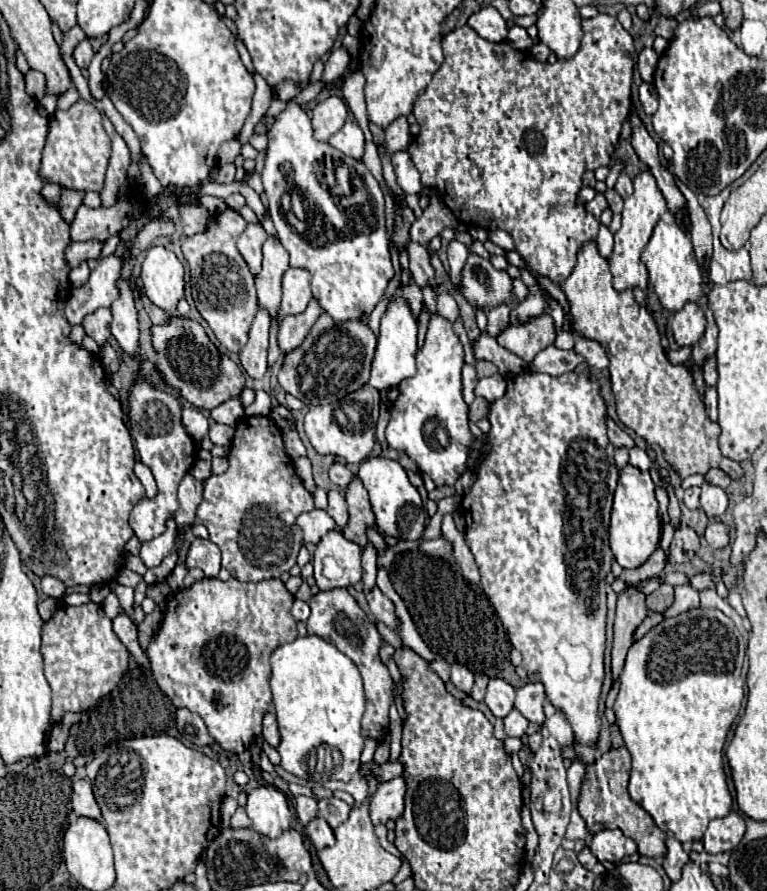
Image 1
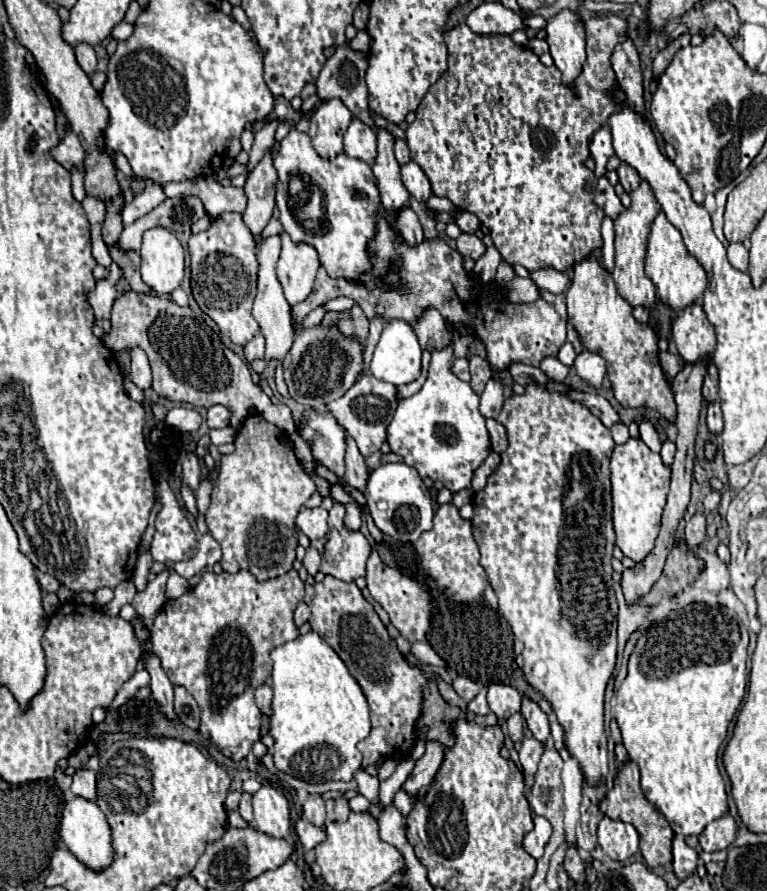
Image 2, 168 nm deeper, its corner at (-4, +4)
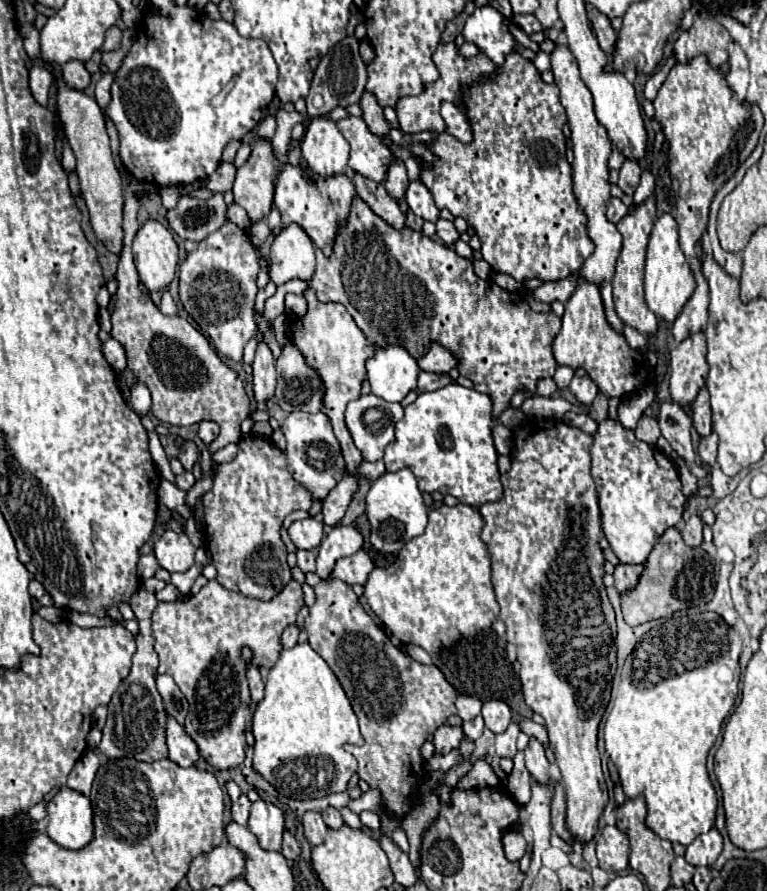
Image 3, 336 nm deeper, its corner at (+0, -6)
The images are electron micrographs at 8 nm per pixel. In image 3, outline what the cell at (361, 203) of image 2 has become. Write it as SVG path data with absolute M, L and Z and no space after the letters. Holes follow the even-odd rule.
M286 162L284 168L274 178L274 206L282 214L282 226L298 224L314 242L316 248L324 252L324 256L332 254L332 246L340 230L348 222L348 214L352 208L356 194L356 186L350 176L346 174L334 174L334 176L320 176L312 168L306 168L302 164L290 164Z

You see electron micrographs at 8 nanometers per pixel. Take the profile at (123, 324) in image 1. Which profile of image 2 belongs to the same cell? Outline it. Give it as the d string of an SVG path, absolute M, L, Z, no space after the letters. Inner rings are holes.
M132 348L130 356L132 356L132 366L130 366L130 378L132 378L132 382L140 390L150 388L152 386L152 374L150 374L150 364L148 364L146 354L140 348Z

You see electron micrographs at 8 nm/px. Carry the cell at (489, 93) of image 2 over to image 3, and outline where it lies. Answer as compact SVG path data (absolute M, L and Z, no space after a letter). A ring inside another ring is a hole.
M454 42L438 44L434 64L440 70L436 84L430 84L420 96L400 98L396 104L398 122L404 134L436 132L436 140L428 150L438 158L436 162L424 162L418 158L420 180L432 192L436 206L448 208L454 216L462 216L478 234L482 242L482 256L496 272L510 274L514 280L560 280L578 270L594 252L594 244L588 236L588 218L574 196L572 168L566 160L566 137L563 127L566 112L558 100L558 86L546 84L532 60L522 58L518 52L510 52L504 64L496 66L488 56L464 58ZM454 102L464 106L464 114L472 126L472 142L464 144L458 138L446 134L446 124L440 116L440 104Z

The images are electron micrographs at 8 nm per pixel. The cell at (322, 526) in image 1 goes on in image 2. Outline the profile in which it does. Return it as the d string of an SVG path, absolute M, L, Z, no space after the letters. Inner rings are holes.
M302 508L300 514L296 516L296 526L310 538L310 540L316 540L316 538L322 538L328 534L328 524L326 524L326 518L328 518L328 512L324 508Z

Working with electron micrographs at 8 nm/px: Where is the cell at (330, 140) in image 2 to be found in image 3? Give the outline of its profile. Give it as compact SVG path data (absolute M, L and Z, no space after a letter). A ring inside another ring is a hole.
M312 118L300 146L304 160L314 172L322 176L346 172L350 146L332 118Z

